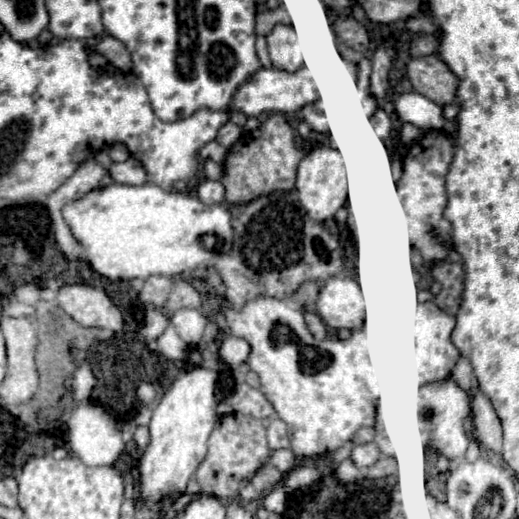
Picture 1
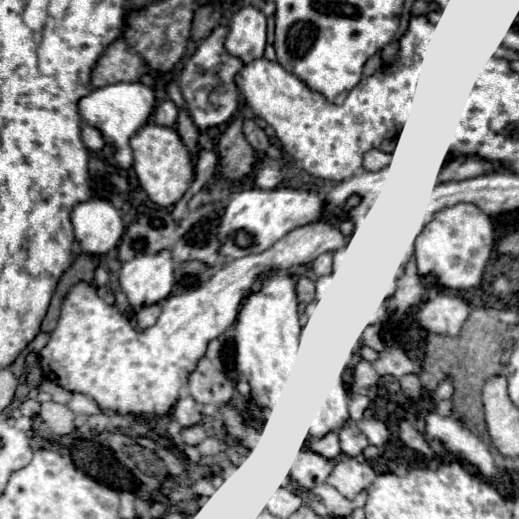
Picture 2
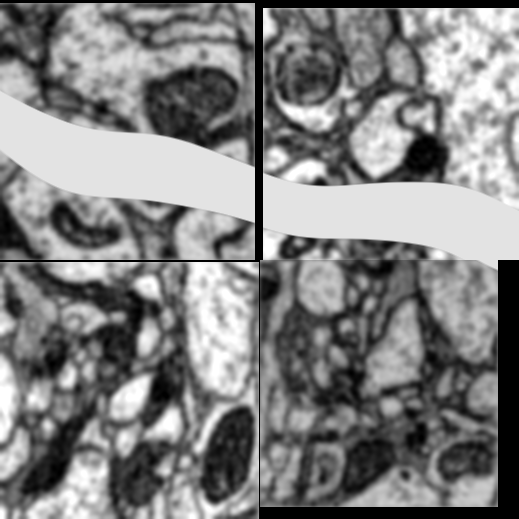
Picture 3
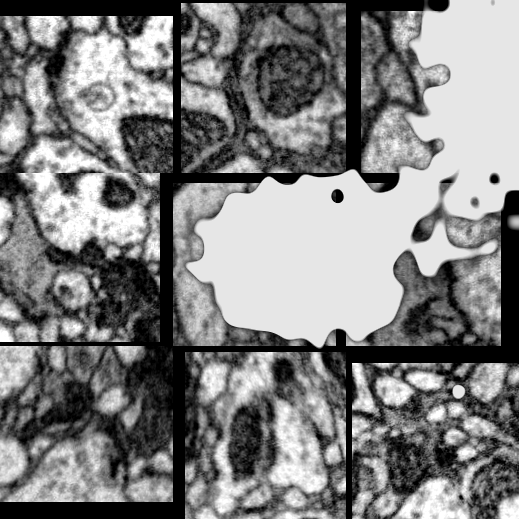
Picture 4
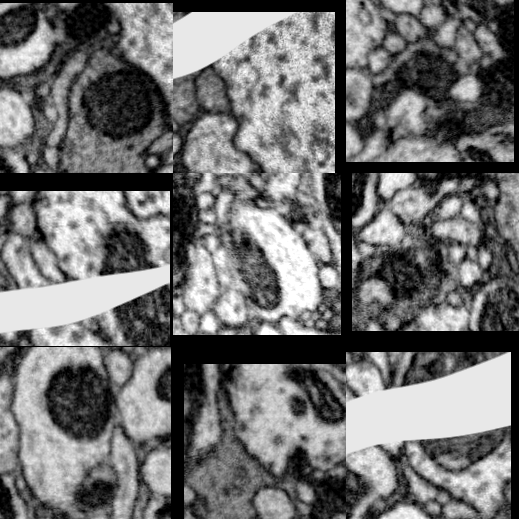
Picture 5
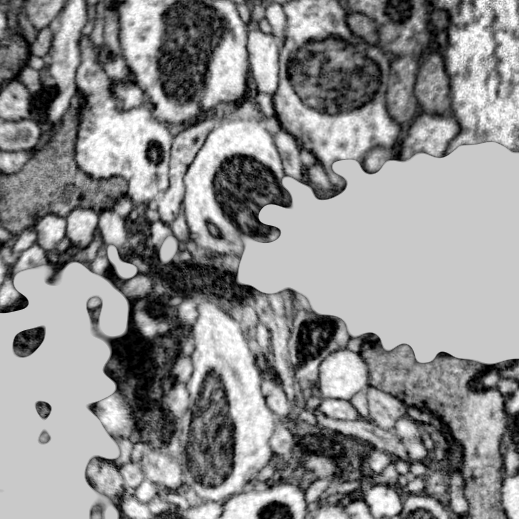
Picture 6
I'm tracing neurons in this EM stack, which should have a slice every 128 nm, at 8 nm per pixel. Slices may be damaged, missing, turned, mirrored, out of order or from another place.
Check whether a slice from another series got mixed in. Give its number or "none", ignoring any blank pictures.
none

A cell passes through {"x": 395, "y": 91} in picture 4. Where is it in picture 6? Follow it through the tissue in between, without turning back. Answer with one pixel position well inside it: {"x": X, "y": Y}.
{"x": 433, "y": 89}

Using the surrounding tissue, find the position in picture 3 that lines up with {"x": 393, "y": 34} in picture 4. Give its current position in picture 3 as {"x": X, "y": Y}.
{"x": 396, "y": 14}

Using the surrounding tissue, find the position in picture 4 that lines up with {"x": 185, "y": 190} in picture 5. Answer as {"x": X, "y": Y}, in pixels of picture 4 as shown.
{"x": 190, "y": 364}

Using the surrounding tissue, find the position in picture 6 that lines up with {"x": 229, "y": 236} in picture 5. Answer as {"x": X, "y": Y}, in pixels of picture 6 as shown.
{"x": 198, "y": 399}

